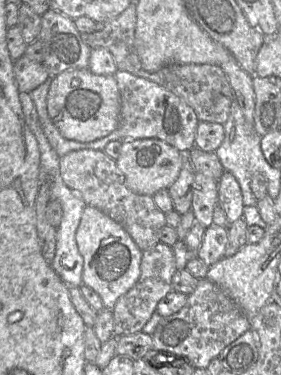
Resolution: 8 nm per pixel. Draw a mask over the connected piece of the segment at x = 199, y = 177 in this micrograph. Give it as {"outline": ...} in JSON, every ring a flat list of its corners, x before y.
{"outline":[[196,172,192,198,195,222,205,228,209,227,213,223,213,209,218,201,218,181,203,173]]}

